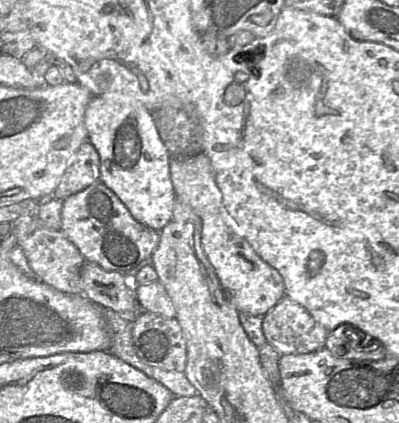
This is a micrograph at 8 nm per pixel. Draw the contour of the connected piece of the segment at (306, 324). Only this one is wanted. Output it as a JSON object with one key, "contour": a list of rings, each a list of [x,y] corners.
{"contour":[[[286,295],[263,317],[263,333],[280,355],[306,354],[325,347],[328,331],[299,303]]]}

